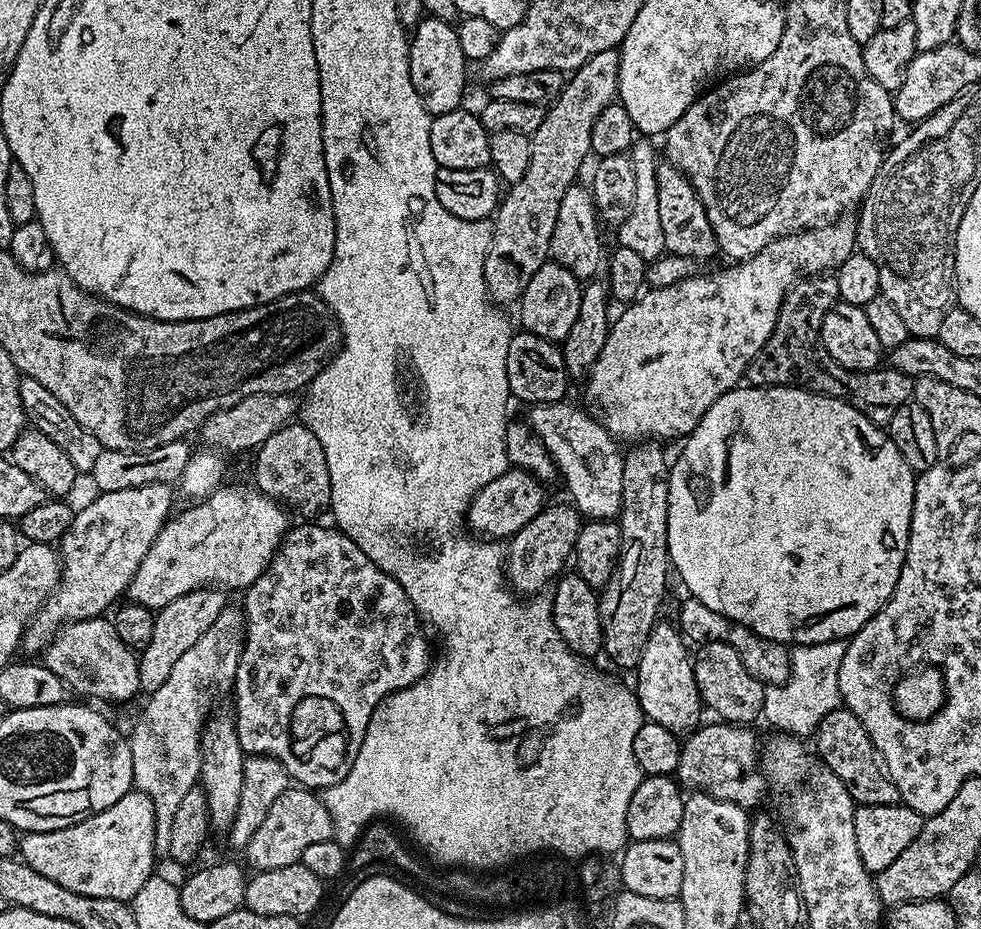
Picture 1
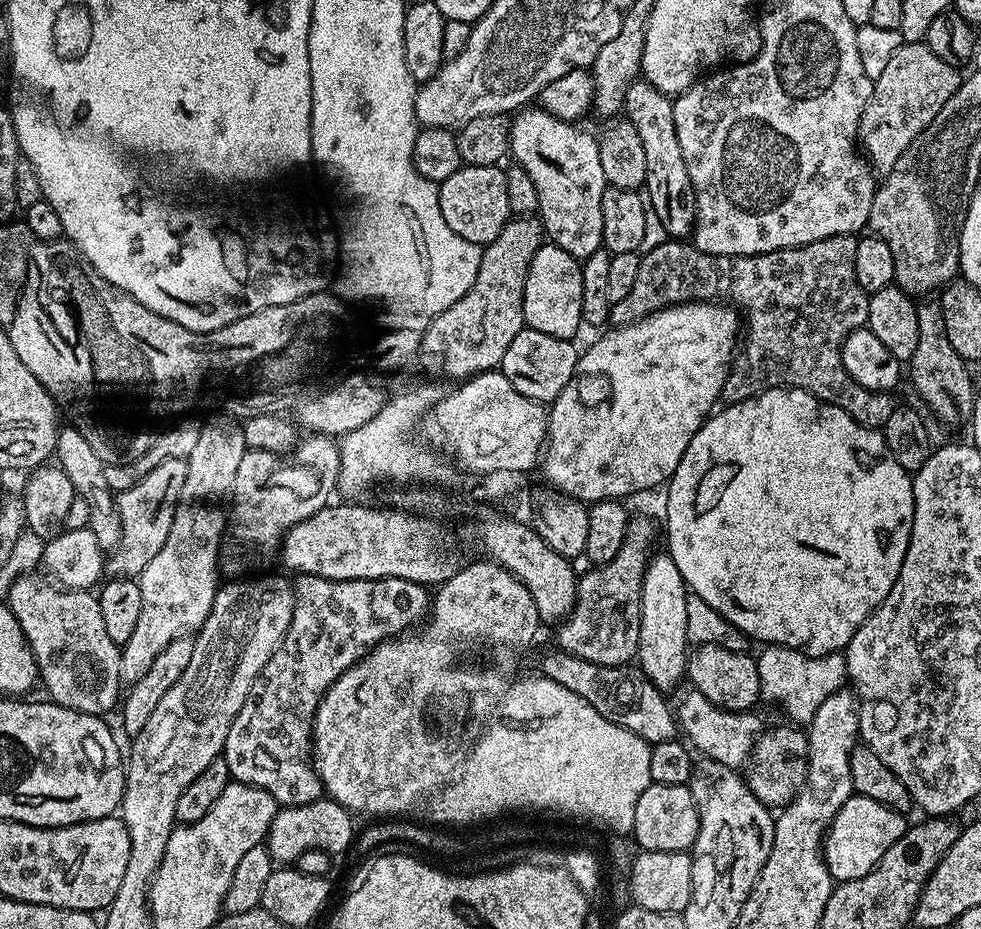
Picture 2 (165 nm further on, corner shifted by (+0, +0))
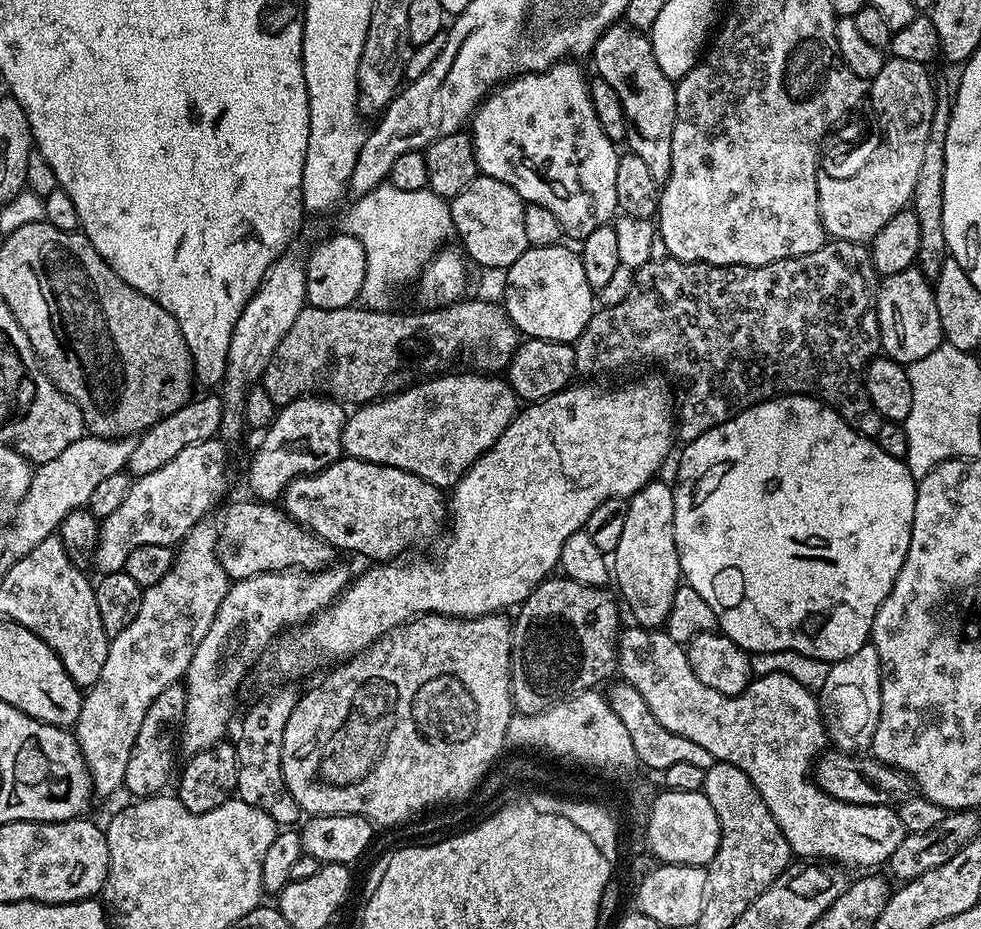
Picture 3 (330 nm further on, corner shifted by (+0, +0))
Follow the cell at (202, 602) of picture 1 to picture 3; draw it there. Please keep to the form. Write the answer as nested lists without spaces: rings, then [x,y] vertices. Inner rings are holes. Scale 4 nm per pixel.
[[[177,682],[166,686],[154,702],[150,702],[150,710],[146,710],[146,718],[142,718],[142,727],[138,730],[138,738],[134,738],[134,750],[130,750],[130,763],[126,766],[124,788],[129,797],[143,798],[163,793],[168,779],[173,779],[172,763],[178,753],[178,737],[180,728],[184,724],[186,714],[186,688]]]

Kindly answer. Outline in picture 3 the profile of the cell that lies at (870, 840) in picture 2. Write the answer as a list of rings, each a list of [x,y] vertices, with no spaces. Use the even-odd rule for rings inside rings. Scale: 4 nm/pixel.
[[[625,627],[618,637],[619,679],[632,684],[634,690],[646,698],[650,714],[654,714],[654,718],[658,718],[666,730],[690,738],[690,742],[698,742],[702,750],[710,750],[713,761],[738,766],[738,770],[750,778],[762,802],[766,802],[766,810],[770,810],[774,822],[778,822],[778,830],[782,830],[786,842],[792,847],[793,857],[808,856],[804,858],[816,862],[835,862],[849,869],[864,868],[860,870],[876,870],[879,864],[880,867],[887,865],[894,850],[902,846],[906,835],[896,808],[886,804],[862,806],[835,800],[826,795],[810,775],[816,757],[825,751],[829,743],[820,713],[820,702],[813,689],[802,686],[802,682],[794,682],[794,678],[786,674],[771,672],[765,676],[756,676],[748,688],[742,690],[742,694],[718,694],[718,690],[710,690],[710,686],[698,682],[698,674],[690,670],[685,645],[671,640],[663,630],[631,627]]]

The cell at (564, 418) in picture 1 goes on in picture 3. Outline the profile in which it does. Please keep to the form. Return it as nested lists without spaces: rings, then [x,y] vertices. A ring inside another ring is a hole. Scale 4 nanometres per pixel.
[[[440,374],[435,378],[428,378],[425,384],[416,384],[413,388],[408,388],[405,392],[400,392],[397,396],[389,395],[387,398],[377,399],[375,402],[369,402],[363,406],[357,407],[356,412],[347,417],[344,421],[344,429],[342,430],[342,452],[344,456],[353,456],[356,460],[365,460],[366,462],[374,462],[375,464],[385,464],[386,466],[394,466],[398,470],[406,470],[410,474],[414,474],[418,478],[422,478],[426,482],[430,482],[435,488],[441,490],[451,489],[464,475],[464,472],[473,462],[479,458],[486,450],[490,450],[490,446],[494,446],[494,442],[502,434],[502,430],[506,430],[506,426],[510,426],[510,422],[515,418],[518,411],[518,397],[512,390],[511,384],[507,379],[497,378],[492,374],[460,374],[464,376],[452,376],[453,374]]]

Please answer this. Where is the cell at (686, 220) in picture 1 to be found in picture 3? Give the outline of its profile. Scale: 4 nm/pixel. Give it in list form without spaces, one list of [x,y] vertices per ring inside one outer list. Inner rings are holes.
[[[617,22],[598,38],[592,47],[590,60],[596,63],[595,75],[610,82],[622,102],[626,114],[627,151],[642,158],[644,165],[657,182],[667,180],[672,157],[672,135],[676,121],[676,84],[658,67],[651,39],[631,28],[627,22]]]

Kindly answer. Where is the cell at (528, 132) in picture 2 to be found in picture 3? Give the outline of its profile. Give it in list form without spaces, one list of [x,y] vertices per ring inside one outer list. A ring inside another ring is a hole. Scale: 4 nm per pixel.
[[[561,62],[545,72],[525,72],[492,89],[470,117],[470,135],[476,167],[483,175],[506,182],[529,204],[546,206],[558,218],[565,237],[573,236],[576,242],[583,242],[598,226],[617,215],[615,182],[621,153],[616,152],[617,145],[598,122],[589,77],[584,77],[576,64],[579,63]]]

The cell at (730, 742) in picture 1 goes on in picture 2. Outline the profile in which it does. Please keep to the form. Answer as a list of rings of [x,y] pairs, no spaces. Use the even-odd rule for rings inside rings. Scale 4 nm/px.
[[[800,726],[787,727],[761,731],[746,765],[748,789],[769,810],[779,810],[789,804],[803,788],[808,773],[807,731]]]

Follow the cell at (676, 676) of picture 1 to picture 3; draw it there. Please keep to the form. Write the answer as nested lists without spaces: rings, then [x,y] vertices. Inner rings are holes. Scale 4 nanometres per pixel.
[[[663,479],[652,480],[642,490],[638,490],[628,500],[626,522],[622,525],[622,539],[614,553],[614,584],[620,587],[618,596],[632,611],[637,625],[653,630],[663,629],[666,618],[670,614],[670,606],[674,603],[674,594],[682,582],[680,559],[674,542],[674,488],[671,483],[663,484]]]

